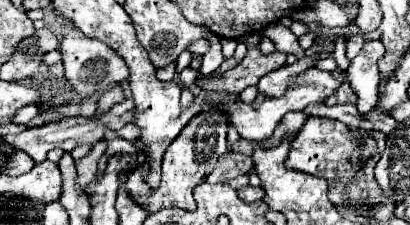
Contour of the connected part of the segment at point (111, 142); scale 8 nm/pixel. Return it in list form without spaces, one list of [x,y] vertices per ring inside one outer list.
[[[108,130],[108,132],[106,132],[106,136],[108,136],[108,150],[106,150],[106,154],[100,158],[98,174],[102,174],[102,172],[104,172],[104,168],[106,168],[106,160],[108,160],[110,156],[120,154],[120,152],[136,154],[136,146],[134,146],[134,142],[128,142],[128,140],[120,140],[120,138],[116,138],[116,132],[114,132],[114,130]]]

